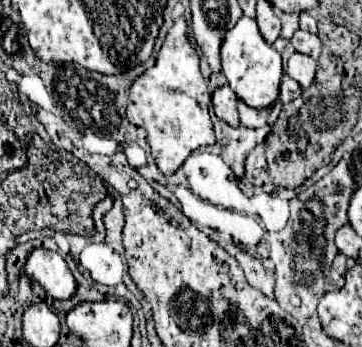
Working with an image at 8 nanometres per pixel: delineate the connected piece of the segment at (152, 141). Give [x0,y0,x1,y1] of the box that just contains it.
[127,17,215,175]

